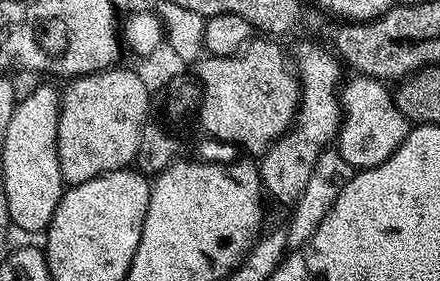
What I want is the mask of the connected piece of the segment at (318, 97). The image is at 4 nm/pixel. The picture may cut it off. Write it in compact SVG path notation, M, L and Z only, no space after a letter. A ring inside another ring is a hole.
M303 43L296 49L295 59L293 55L293 67L297 72L301 88L297 118L292 123L290 130L284 132L278 140L263 152L257 163L259 180L263 182L263 189L268 200L276 199L277 202L288 203L288 205L298 203L300 197L303 196L303 190L307 187L309 173L313 173L313 165L317 165L320 153L328 150L330 143L327 142L330 139L332 142L339 134L341 118L339 67L341 68L341 63L324 44L323 47L319 43Z

